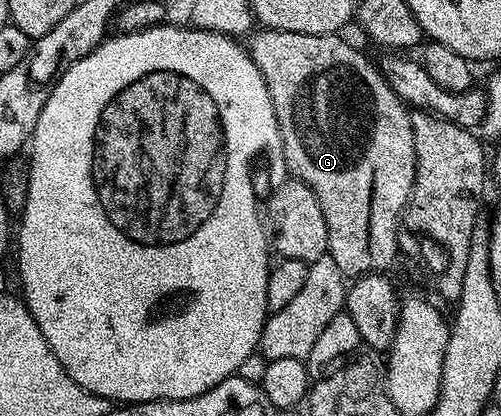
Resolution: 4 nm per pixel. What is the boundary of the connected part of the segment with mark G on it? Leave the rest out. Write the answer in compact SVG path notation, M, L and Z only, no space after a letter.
M274 28L258 30L249 37L248 51L252 62L260 70L264 82L268 86L268 94L272 98L272 106L276 110L276 122L280 126L282 149L286 159L286 171L293 179L302 180L316 194L316 202L320 202L320 211L324 214L324 222L328 226L328 255L340 266L347 278L382 274L386 267L399 255L398 230L402 213L410 202L410 192L414 188L416 174L416 146L412 138L412 122L407 105L390 88L379 65L373 64L362 52L357 52L341 35L321 36L320 34L296 34L295 32L278 32Z

